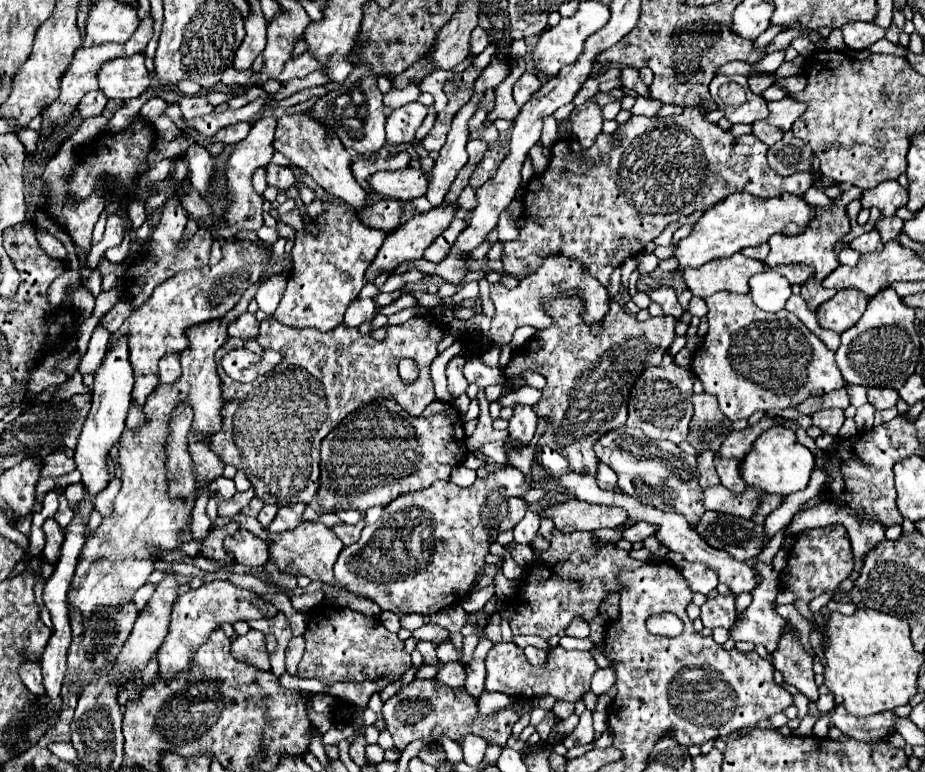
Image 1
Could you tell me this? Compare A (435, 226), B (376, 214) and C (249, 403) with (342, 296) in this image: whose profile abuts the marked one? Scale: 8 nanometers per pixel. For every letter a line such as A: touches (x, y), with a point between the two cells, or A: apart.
A: touches (372, 258)
B: touches (369, 227)
C: touches (304, 327)

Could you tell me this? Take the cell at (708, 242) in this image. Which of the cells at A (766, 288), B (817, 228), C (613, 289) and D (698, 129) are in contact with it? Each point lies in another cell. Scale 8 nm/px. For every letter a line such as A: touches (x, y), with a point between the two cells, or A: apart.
A: apart
B: touches (795, 235)
C: apart
D: touches (754, 195)

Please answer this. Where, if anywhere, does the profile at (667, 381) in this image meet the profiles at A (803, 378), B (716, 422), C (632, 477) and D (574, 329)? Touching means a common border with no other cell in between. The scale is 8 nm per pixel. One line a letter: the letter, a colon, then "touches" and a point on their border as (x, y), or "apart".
A: touches (692, 372)
B: touches (688, 427)
C: touches (648, 437)
D: touches (635, 380)

